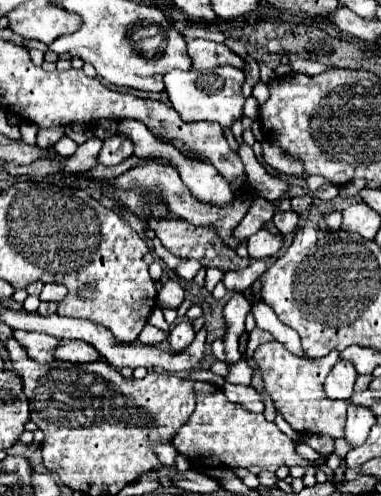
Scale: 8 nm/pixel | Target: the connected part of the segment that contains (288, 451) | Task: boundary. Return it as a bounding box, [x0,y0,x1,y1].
[173,381,313,475]

